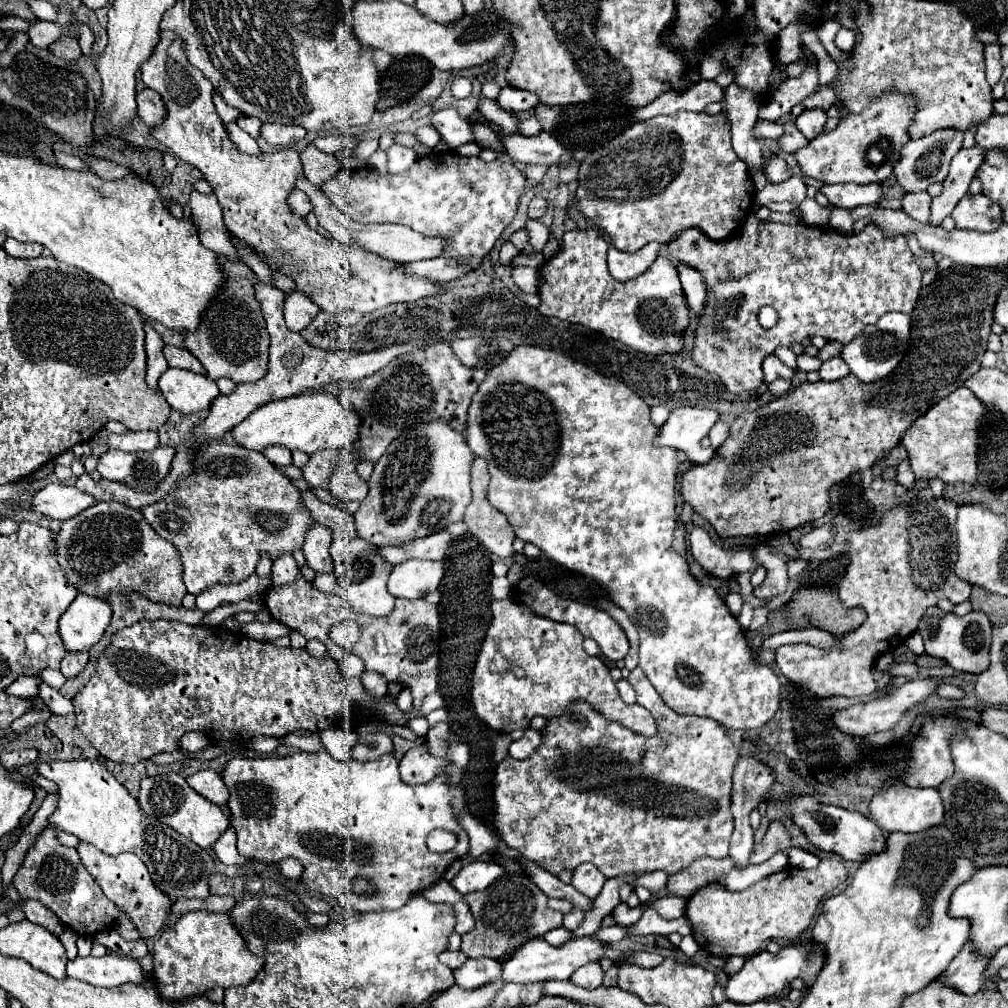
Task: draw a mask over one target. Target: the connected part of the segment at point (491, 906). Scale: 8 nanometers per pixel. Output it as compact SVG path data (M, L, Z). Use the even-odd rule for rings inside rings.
M503 873L495 885L489 885L483 891L467 893L465 901L475 917L475 927L463 935L461 951L471 959L507 959L529 939L543 937L549 929L559 927L563 921L563 913L549 909L549 897L523 873Z

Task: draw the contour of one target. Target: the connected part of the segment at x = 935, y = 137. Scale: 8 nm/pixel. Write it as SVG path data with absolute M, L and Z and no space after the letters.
M939 129L927 137L907 141L907 145L903 147L901 159L895 163L895 169L893 169L897 181L901 183L901 187L905 187L905 191L911 191L911 193L925 191L935 181L945 181L949 163L955 157L955 153L961 149L961 143L963 143L963 131L957 131L957 129Z

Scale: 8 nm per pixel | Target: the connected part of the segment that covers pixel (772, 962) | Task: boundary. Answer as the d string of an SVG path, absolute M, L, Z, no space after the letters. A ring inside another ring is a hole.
M815 945L803 949L803 947L785 947L781 949L777 955L769 953L769 951L761 951L753 957L749 957L743 965L741 971L737 971L735 975L729 977L725 989L725 997L727 1001L733 1003L755 1003L755 1001L765 1001L775 997L777 993L781 993L793 979L803 979L807 985L811 985L817 977L817 973L823 967L823 953L819 953L819 949Z

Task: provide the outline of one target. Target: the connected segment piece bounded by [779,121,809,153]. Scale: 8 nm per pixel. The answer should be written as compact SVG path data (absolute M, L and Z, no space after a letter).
M791 121L791 123L785 123L785 135L779 139L779 143L781 143L781 149L785 151L785 153L795 153L795 151L799 151L801 147L805 147L809 141L803 137L803 133L795 127L795 123Z

